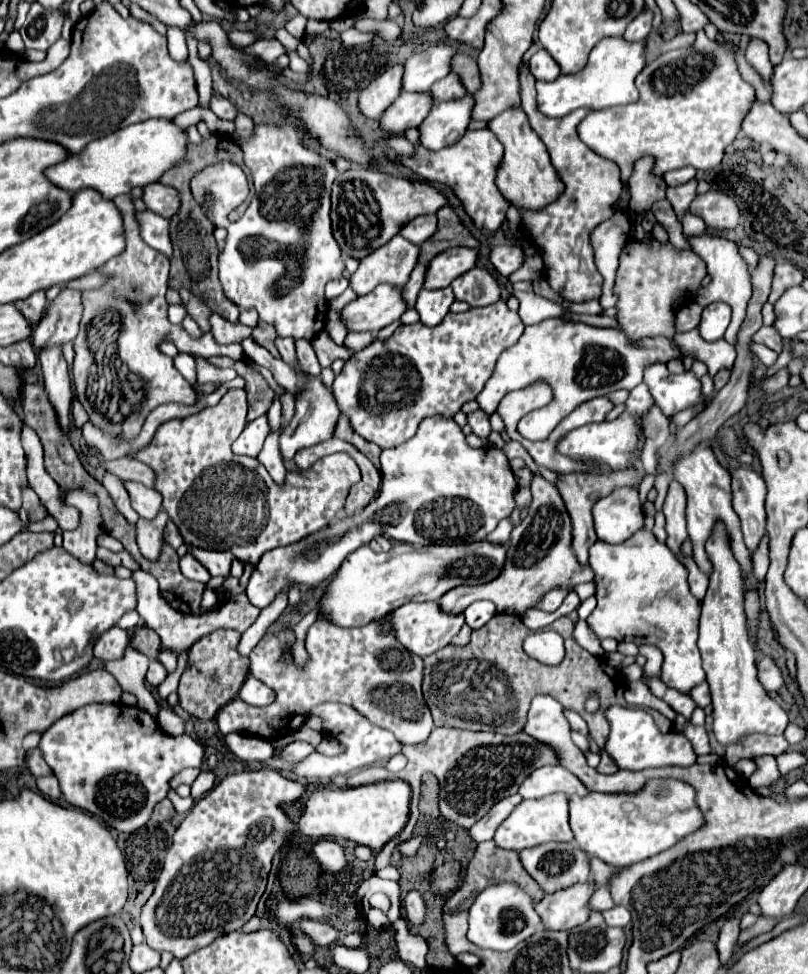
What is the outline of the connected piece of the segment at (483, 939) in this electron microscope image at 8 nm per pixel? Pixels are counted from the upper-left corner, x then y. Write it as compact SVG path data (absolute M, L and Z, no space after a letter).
M498 883L484 889L474 905L470 907L470 927L468 927L468 941L478 945L480 949L492 951L510 951L526 937L534 935L542 929L542 921L534 911L534 901L514 883Z

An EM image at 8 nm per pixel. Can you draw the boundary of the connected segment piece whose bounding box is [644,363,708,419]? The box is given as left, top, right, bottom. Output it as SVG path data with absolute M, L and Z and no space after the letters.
M658 363L646 369L644 383L650 387L656 405L668 419L678 411L708 405L708 399L702 393L702 383L692 371L670 375L666 365Z

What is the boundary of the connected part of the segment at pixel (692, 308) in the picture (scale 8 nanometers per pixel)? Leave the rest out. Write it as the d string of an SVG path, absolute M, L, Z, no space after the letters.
M686 303L686 305L676 313L674 329L676 329L676 331L690 331L690 329L698 327L698 323L700 323L700 313L702 313L702 307L700 307L698 303Z

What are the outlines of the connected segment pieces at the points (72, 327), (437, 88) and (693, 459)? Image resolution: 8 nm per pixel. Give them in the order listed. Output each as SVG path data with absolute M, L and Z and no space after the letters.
M62 289L60 295L48 305L46 315L32 333L32 343L36 351L58 343L62 345L74 339L78 335L80 317L82 317L80 291Z
M456 73L446 75L442 81L434 83L432 89L430 89L430 97L432 97L434 103L440 103L440 101L456 101L456 99L462 99L466 95L468 93L466 93L466 89L460 83L460 79L458 79Z
M700 443L692 455L682 457L680 461L674 463L674 479L680 481L686 489L688 495L688 507L686 507L686 519L688 519L688 537L694 545L694 561L696 565L700 565L702 573L710 575L712 573L712 563L706 555L706 541L714 531L716 523L724 523L726 533L728 533L728 541L730 541L730 549L736 557L736 561L742 567L744 579L750 575L752 571L752 557L750 551L746 549L744 541L742 541L742 531L740 531L740 519L736 515L736 511L732 509L732 497L730 497L730 473L716 461L716 455L712 453L712 449L708 447L708 443Z

